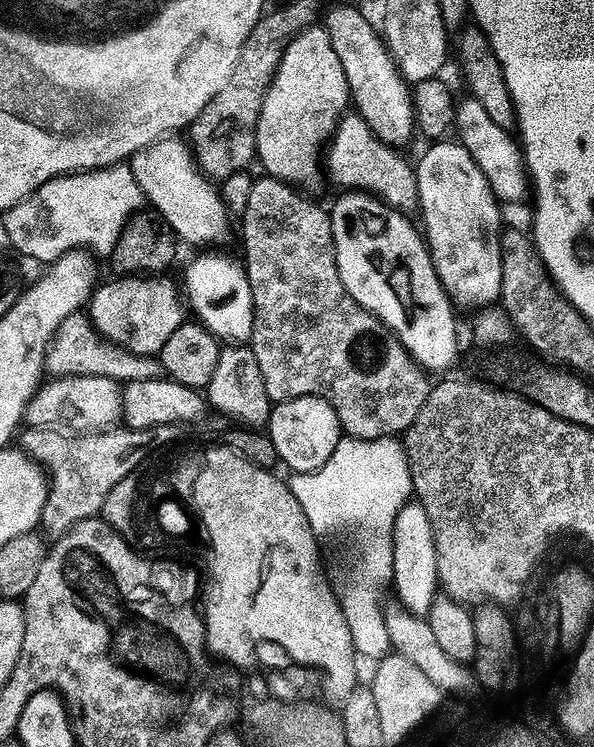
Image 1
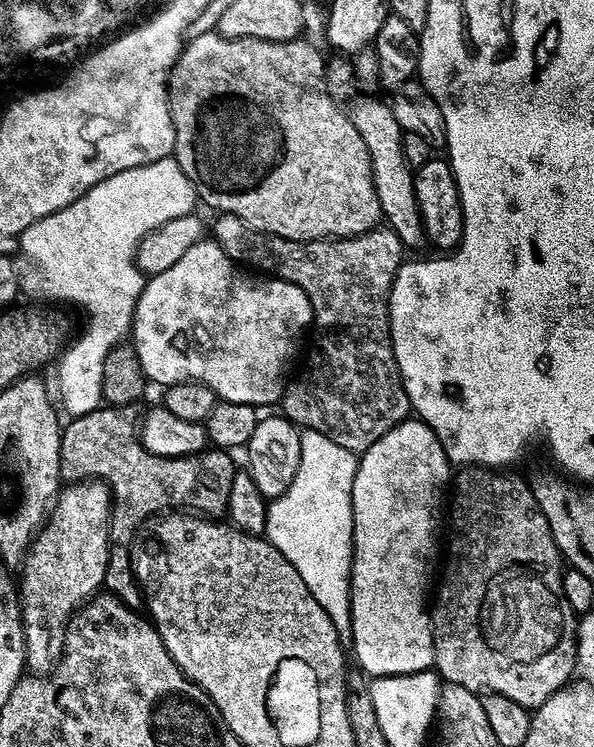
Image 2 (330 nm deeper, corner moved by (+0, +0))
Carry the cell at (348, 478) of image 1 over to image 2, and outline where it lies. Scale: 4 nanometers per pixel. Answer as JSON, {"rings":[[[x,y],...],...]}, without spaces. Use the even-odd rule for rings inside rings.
{"rings":[[[303,429],[300,434],[300,461],[294,474],[294,482],[281,496],[275,497],[268,506],[266,539],[279,550],[298,570],[302,582],[310,594],[326,610],[334,622],[341,644],[352,643],[352,487],[358,463],[357,453],[338,446],[326,434],[318,430]]]}

